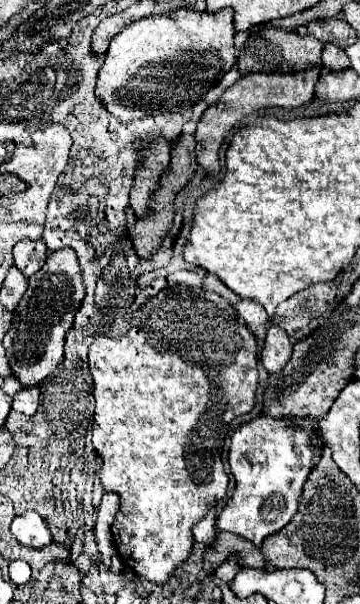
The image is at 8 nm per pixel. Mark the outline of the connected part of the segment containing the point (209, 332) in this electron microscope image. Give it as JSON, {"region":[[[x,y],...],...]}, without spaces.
{"region":[[[174,287],[168,291],[158,293],[158,297],[150,299],[140,311],[134,313],[134,327],[130,333],[122,339],[108,339],[108,337],[96,337],[88,351],[90,359],[90,373],[94,377],[94,399],[96,399],[96,411],[94,411],[94,425],[92,425],[92,443],[94,449],[100,453],[104,465],[98,471],[100,481],[106,491],[114,491],[120,495],[120,511],[116,513],[116,521],[112,525],[112,535],[118,547],[118,553],[128,569],[138,573],[140,577],[146,577],[150,583],[166,583],[176,567],[184,563],[192,553],[192,527],[212,509],[222,503],[226,497],[228,487],[228,475],[224,471],[220,453],[224,437],[230,429],[230,423],[234,417],[246,415],[252,411],[256,403],[256,387],[258,387],[258,371],[256,371],[256,337],[248,331],[246,323],[236,315],[234,307],[226,303],[224,297],[218,293],[210,293],[204,289],[188,289],[188,287]]]}

